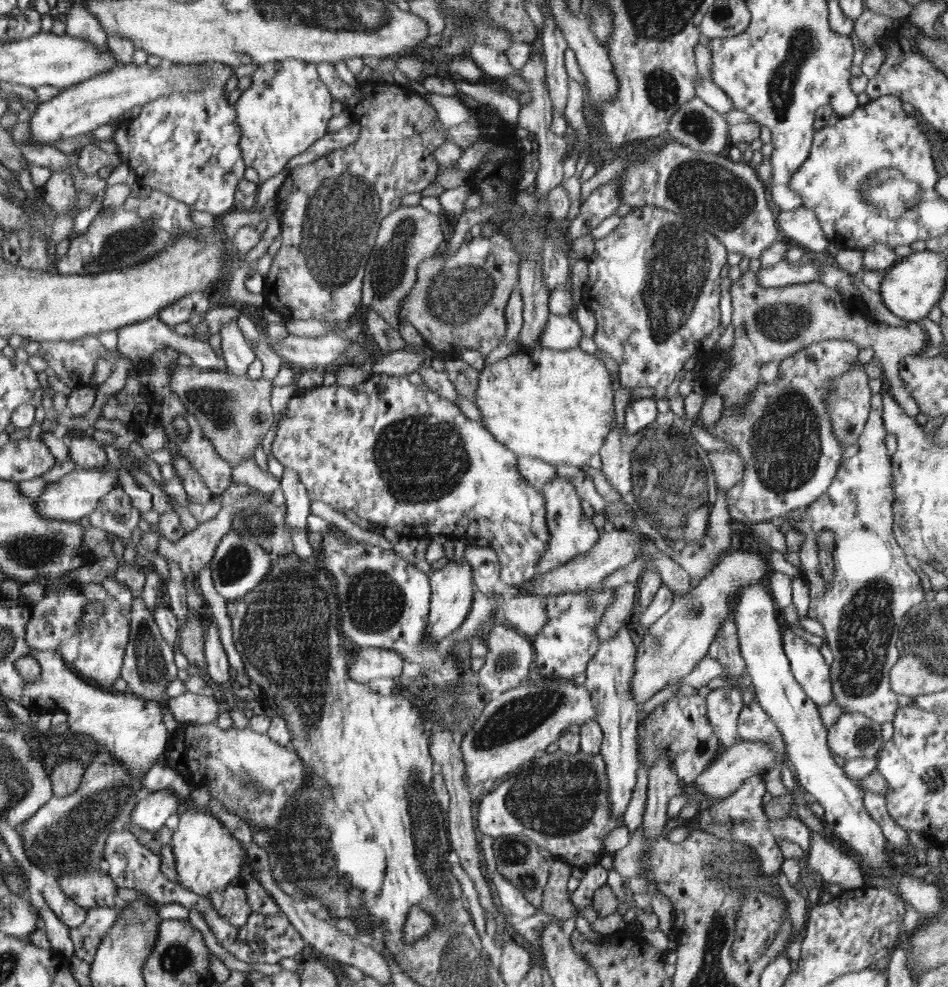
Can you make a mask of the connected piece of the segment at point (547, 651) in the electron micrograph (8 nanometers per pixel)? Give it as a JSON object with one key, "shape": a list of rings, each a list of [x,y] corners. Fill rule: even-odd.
{"shape":[[[588,586],[578,592],[566,592],[558,596],[546,596],[548,620],[544,628],[532,638],[536,651],[536,668],[543,675],[574,679],[579,672],[584,672],[592,657],[599,652],[600,638],[594,634],[596,623],[600,621],[604,609],[610,605],[615,589],[602,589]]]}

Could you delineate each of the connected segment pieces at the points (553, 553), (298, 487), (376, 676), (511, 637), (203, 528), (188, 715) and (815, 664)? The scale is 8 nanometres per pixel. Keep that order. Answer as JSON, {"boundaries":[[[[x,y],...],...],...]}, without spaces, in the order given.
{"boundaries":[[[[557,476],[557,478],[547,488],[542,491],[545,500],[547,500],[547,524],[550,531],[550,540],[546,546],[546,552],[537,567],[537,574],[545,574],[548,570],[554,570],[558,566],[563,566],[566,562],[570,562],[572,558],[579,557],[594,548],[594,544],[598,544],[598,532],[592,524],[592,520],[584,514],[582,506],[580,506],[580,498],[576,496],[574,486],[570,484],[570,480],[566,476]]],[[[286,469],[280,481],[281,490],[286,498],[285,524],[292,530],[308,531],[306,518],[309,515],[311,499],[308,497],[305,485],[300,482],[296,472]]],[[[356,648],[348,674],[354,682],[368,684],[373,692],[390,695],[394,678],[403,670],[404,658],[396,650],[386,648]]],[[[504,623],[494,624],[490,632],[486,632],[484,637],[487,647],[485,663],[479,670],[479,682],[491,692],[501,695],[507,690],[518,687],[526,680],[528,668],[532,664],[532,648],[528,644],[526,637],[514,632],[514,628],[508,628]]],[[[246,494],[244,497],[239,499],[235,504],[228,507],[222,507],[219,514],[204,523],[199,523],[197,528],[192,532],[185,534],[180,540],[174,542],[170,539],[166,539],[164,536],[160,536],[158,540],[158,547],[156,548],[156,554],[159,554],[165,561],[175,562],[180,565],[180,569],[188,582],[194,582],[197,584],[201,571],[209,566],[209,563],[215,556],[215,550],[220,542],[221,538],[230,530],[232,522],[235,518],[235,514],[242,510],[251,510],[251,508],[258,509],[262,505],[266,505],[265,498],[262,494],[257,496],[251,496]]],[[[184,691],[176,697],[168,698],[163,708],[172,713],[180,723],[208,724],[217,722],[220,702],[214,696],[203,696]]],[[[781,616],[780,626],[782,627],[783,649],[787,653],[796,682],[816,705],[833,702],[830,666],[826,664],[820,649],[800,635],[796,635],[790,627],[786,627],[788,621]]]]}

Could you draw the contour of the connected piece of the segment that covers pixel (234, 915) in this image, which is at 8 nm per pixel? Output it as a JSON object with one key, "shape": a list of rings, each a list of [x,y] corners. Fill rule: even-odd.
{"shape":[[[238,874],[220,895],[211,898],[215,910],[237,928],[245,926],[253,913],[244,893],[244,884],[246,879]]]}

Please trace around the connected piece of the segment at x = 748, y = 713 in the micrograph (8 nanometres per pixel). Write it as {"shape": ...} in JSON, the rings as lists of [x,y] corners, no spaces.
{"shape":[[[756,700],[750,705],[743,706],[738,719],[737,738],[739,742],[764,742],[770,746],[770,750],[776,750],[784,756],[784,761],[788,761],[782,733]]]}

